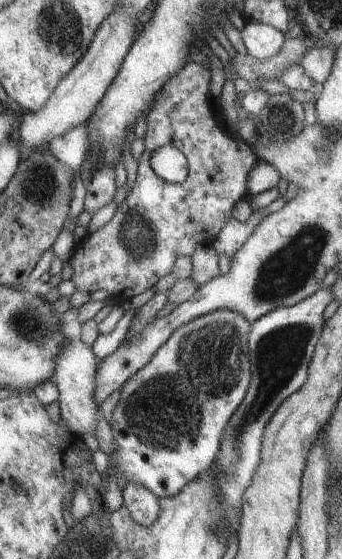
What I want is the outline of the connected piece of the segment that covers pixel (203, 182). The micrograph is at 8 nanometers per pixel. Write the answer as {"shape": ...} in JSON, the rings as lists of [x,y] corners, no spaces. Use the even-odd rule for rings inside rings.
{"shape":[[[188,63],[176,76],[173,76],[164,88],[157,92],[155,102],[147,112],[147,133],[145,150],[138,163],[138,175],[132,192],[121,206],[117,206],[112,220],[98,232],[88,234],[73,250],[69,263],[74,268],[71,280],[78,291],[90,292],[104,288],[116,301],[130,300],[136,294],[144,292],[167,275],[174,266],[178,255],[191,256],[198,244],[212,244],[222,227],[232,217],[234,205],[247,197],[245,182],[248,172],[258,162],[256,153],[240,136],[226,129],[218,105],[210,96],[210,66]],[[164,145],[175,146],[186,155],[189,173],[181,183],[169,183],[162,180],[152,168],[150,157],[153,150]]]}

